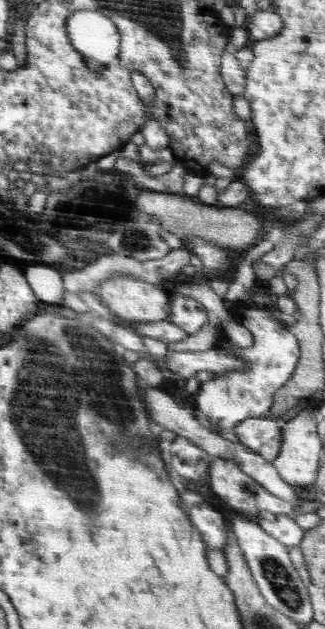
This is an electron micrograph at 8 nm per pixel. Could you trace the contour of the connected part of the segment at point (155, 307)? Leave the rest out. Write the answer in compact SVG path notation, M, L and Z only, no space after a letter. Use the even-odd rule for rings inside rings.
M118 275L102 281L96 293L110 311L125 323L154 323L164 321L173 313L168 295L130 275Z

